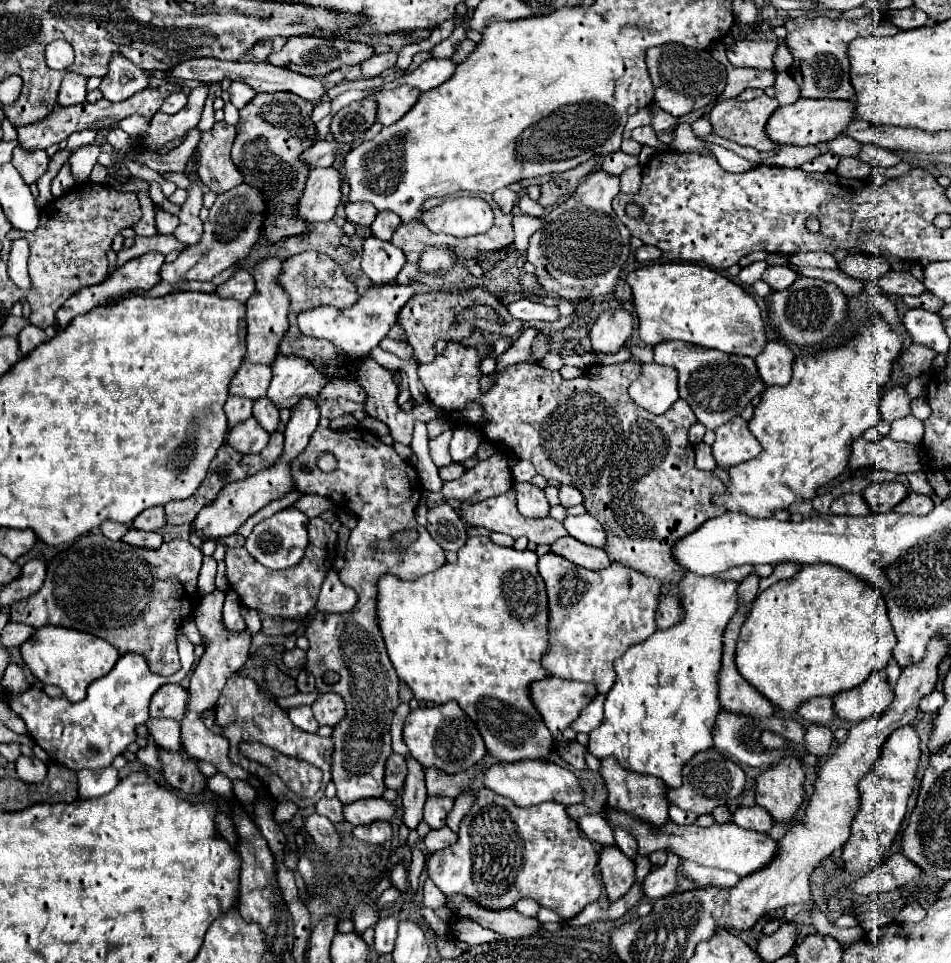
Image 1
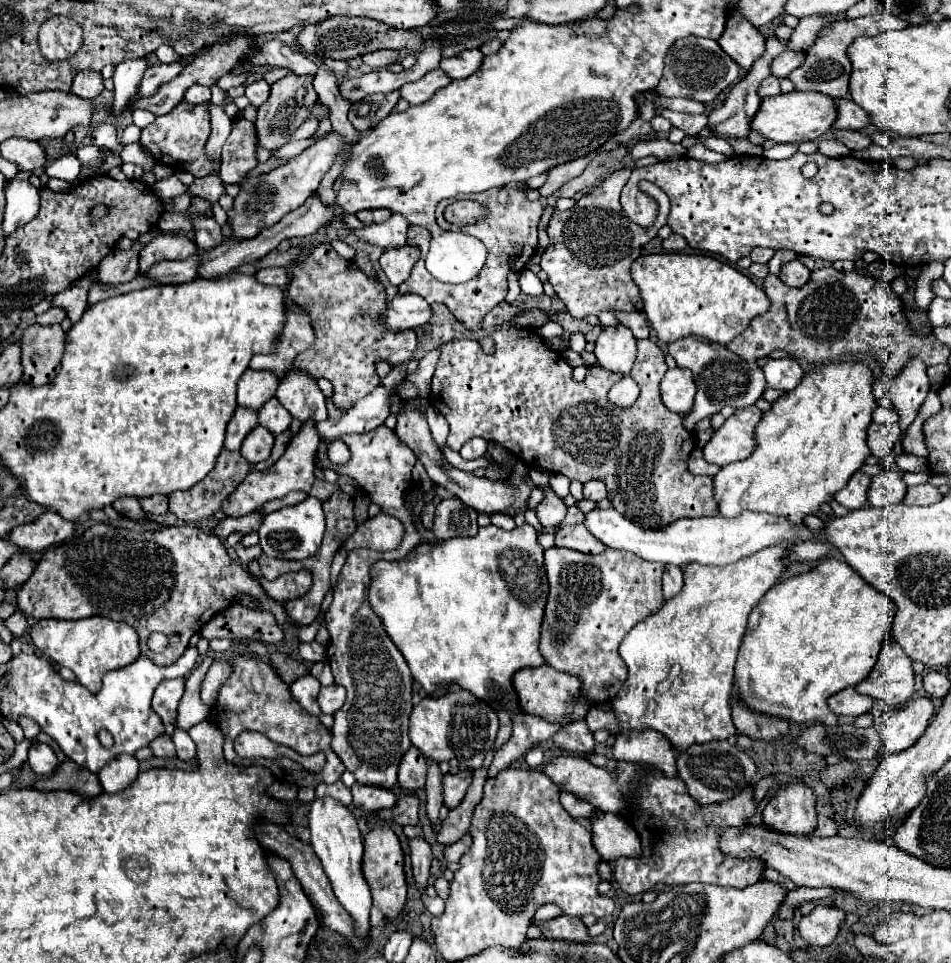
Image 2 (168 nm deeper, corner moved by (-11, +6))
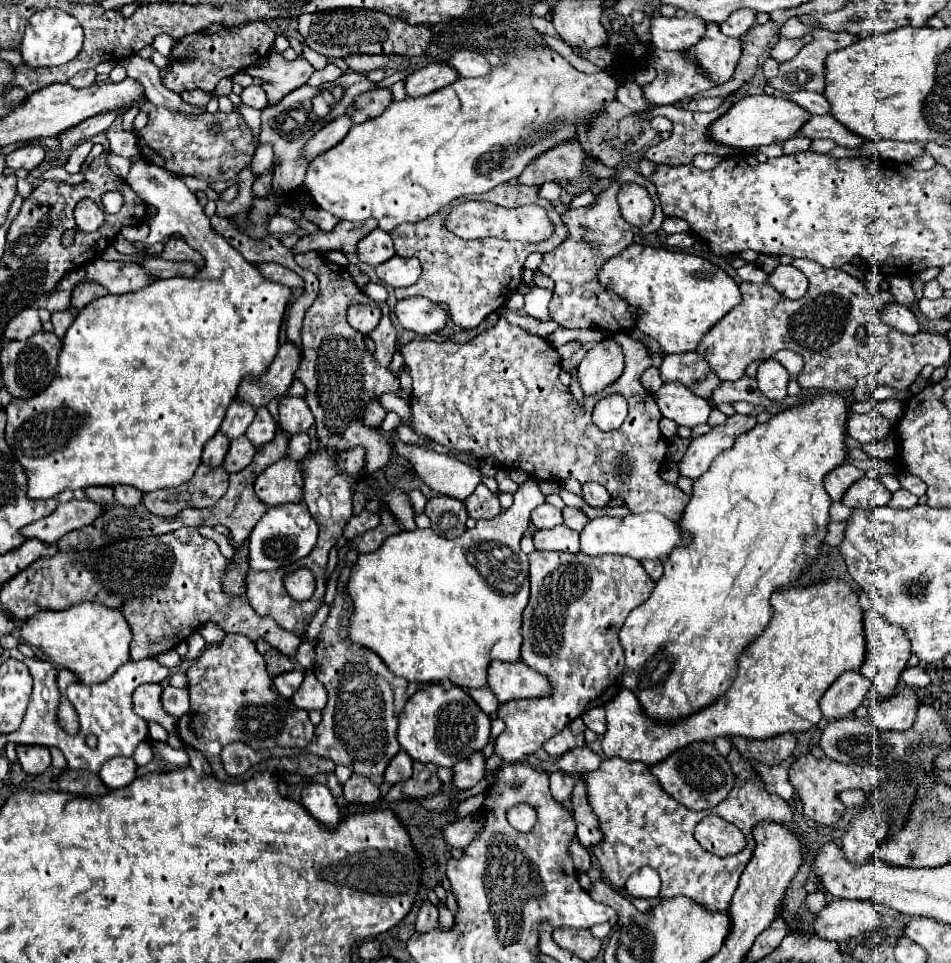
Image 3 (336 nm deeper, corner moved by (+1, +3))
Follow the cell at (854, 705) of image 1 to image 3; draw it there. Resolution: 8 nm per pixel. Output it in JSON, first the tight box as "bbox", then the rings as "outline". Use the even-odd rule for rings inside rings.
{"bbox":[860,609,910,699],"outline":[[[874,609],[864,611],[864,627],[866,627],[868,647],[866,647],[866,661],[864,661],[862,669],[860,669],[860,673],[862,673],[862,677],[870,679],[876,693],[886,699],[886,697],[896,693],[900,673],[906,669],[906,663],[910,659],[910,643],[904,637],[902,629],[896,629],[894,625],[888,625],[882,619],[882,615],[878,611],[874,611]]]}

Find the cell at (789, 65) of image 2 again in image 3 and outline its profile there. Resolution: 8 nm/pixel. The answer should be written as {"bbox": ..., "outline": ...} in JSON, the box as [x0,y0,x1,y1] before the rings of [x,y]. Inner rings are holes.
{"bbox":[770,35,812,63],"outline":[[[804,35],[802,39],[784,39],[784,37],[780,37],[778,43],[772,47],[770,57],[774,61],[778,61],[778,63],[786,63],[786,61],[790,61],[810,41],[812,41],[812,35]]]}

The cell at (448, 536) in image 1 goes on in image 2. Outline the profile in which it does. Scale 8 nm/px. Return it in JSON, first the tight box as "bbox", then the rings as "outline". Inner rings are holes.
{"bbox":[434,498,478,538],"outline":[[[446,498],[436,506],[434,518],[434,536],[436,538],[452,538],[452,536],[474,536],[478,532],[476,524],[478,512],[466,506],[458,498]]]}

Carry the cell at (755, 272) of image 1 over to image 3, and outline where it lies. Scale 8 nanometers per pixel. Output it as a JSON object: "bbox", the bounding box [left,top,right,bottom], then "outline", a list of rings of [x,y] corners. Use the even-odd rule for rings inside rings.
{"bbox":[736,263,768,283],"outline":[[[752,263],[740,267],[736,273],[740,275],[742,281],[750,281],[750,283],[766,283],[766,279],[768,279],[768,273],[764,273],[760,267],[756,267]]]}

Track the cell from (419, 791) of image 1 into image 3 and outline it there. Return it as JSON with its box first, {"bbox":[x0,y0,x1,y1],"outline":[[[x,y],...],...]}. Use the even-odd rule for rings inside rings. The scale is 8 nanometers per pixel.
{"bbox":[416,901,438,931],"outline":[[[422,901],[418,917],[416,917],[416,931],[432,931],[438,927],[438,911],[430,901]]]}

